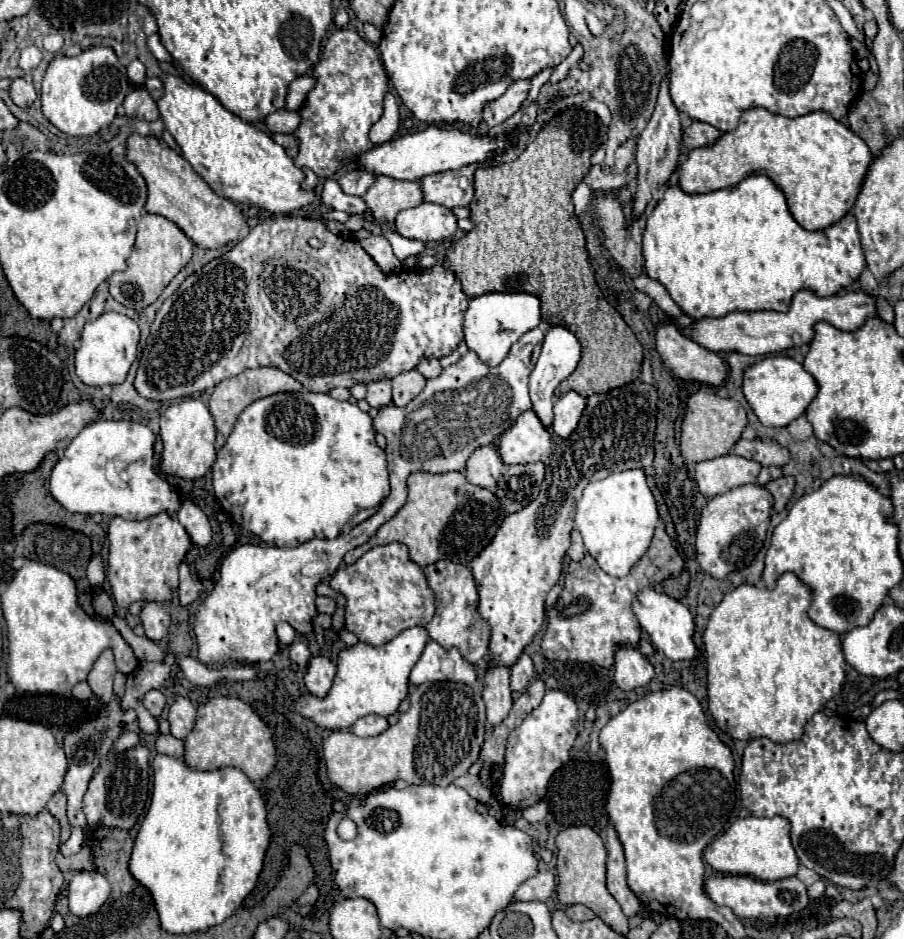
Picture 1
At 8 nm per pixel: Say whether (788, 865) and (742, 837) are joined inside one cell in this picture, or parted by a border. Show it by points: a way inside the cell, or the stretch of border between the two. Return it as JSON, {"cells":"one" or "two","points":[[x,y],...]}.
{"cells":"one","points":[[764,849]]}

